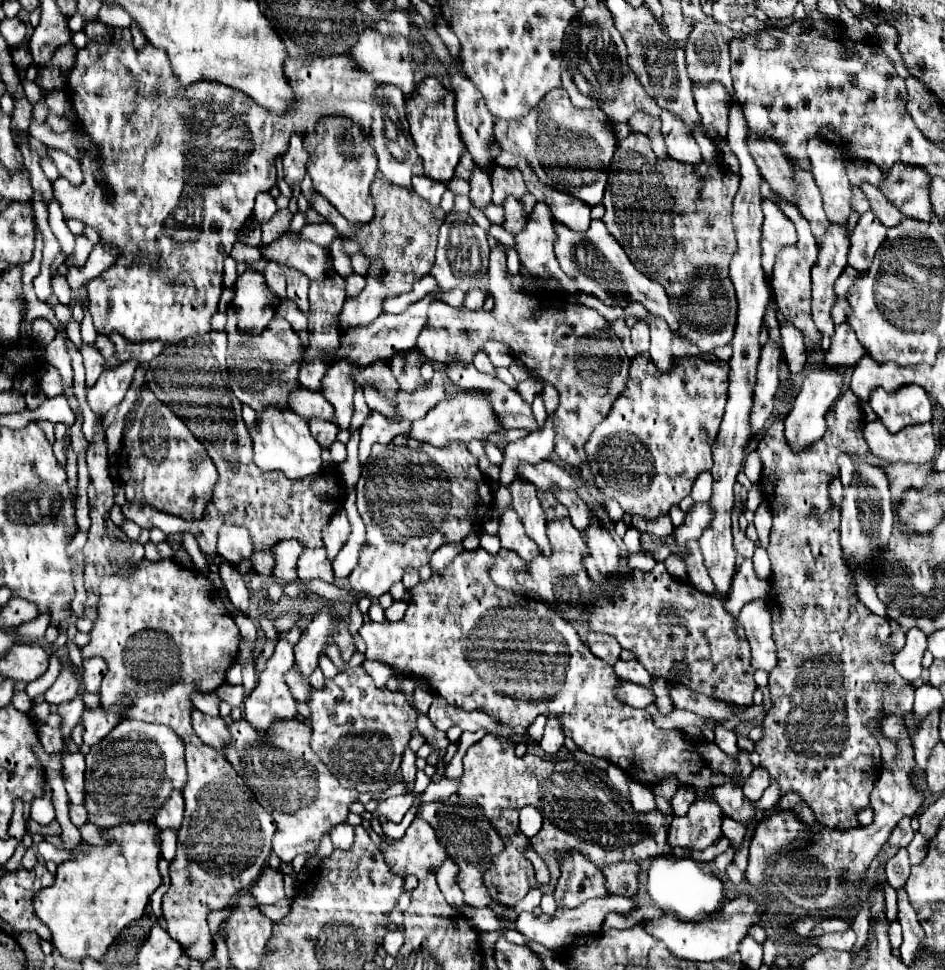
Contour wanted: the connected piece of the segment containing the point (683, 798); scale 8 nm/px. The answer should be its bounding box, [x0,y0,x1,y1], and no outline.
[670,787,696,817]

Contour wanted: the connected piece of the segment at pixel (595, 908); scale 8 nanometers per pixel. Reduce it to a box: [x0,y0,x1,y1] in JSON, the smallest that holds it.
[516,895,636,951]

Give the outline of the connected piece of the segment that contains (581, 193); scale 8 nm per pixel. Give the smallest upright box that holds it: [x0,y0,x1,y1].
[494,87,616,205]

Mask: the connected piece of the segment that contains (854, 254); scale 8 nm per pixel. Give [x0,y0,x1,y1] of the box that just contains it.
[848,215,886,271]

